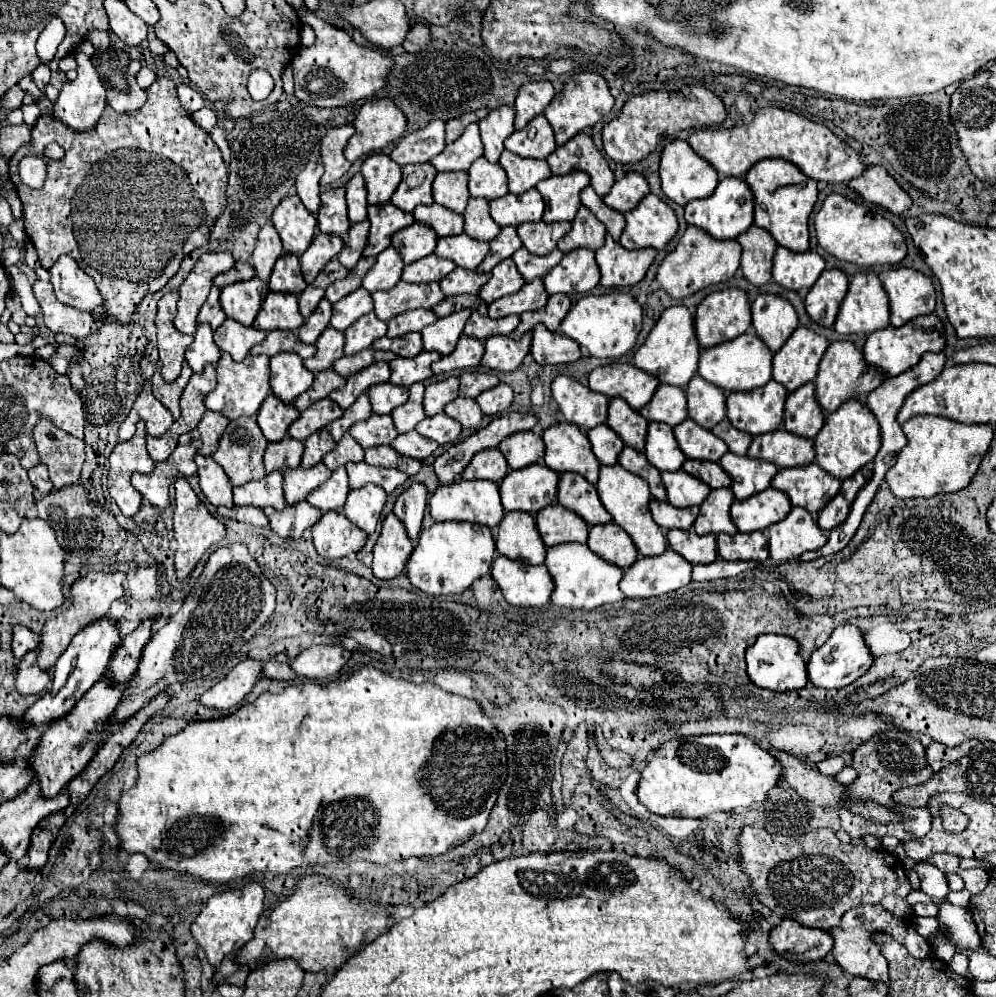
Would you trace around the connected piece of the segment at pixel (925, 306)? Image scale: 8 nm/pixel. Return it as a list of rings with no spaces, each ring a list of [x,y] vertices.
[[[887,269],[879,273],[879,281],[883,283],[883,289],[889,295],[889,309],[891,309],[891,325],[893,327],[901,327],[907,321],[911,321],[913,317],[919,315],[929,315],[935,309],[935,289],[929,277],[925,277],[923,273],[915,271],[915,269]]]

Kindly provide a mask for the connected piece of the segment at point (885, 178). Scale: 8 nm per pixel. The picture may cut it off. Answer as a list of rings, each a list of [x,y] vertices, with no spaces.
[[[869,167],[849,187],[863,197],[863,201],[879,205],[889,213],[901,215],[911,207],[911,197],[897,185],[897,181],[883,167]]]

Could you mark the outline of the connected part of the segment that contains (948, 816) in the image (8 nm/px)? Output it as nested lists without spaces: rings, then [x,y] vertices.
[[[941,807],[941,819],[943,819],[943,827],[949,833],[961,833],[967,827],[967,817],[963,817],[963,813],[959,813],[953,807]]]

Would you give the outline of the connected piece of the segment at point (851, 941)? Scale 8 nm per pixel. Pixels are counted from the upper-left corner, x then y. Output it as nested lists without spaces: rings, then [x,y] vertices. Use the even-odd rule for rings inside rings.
[[[859,905],[849,909],[843,917],[841,923],[835,925],[833,929],[829,929],[829,935],[833,937],[835,945],[833,945],[833,957],[837,961],[837,965],[847,973],[847,975],[859,975],[859,977],[867,977],[871,981],[889,981],[889,973],[887,973],[887,959],[883,957],[883,953],[879,951],[879,947],[869,939],[871,931],[885,931],[887,935],[891,935],[893,939],[899,939],[899,943],[903,943],[907,947],[907,951],[913,957],[919,959],[927,959],[931,957],[931,947],[927,943],[927,939],[919,937],[911,925],[911,921],[907,919],[897,919],[895,915],[891,915],[887,909],[883,909],[881,905]]]

